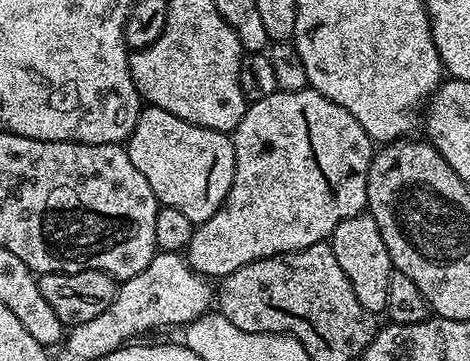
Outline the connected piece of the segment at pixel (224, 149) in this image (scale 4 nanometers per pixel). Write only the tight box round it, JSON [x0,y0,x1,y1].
[127,105,235,224]

